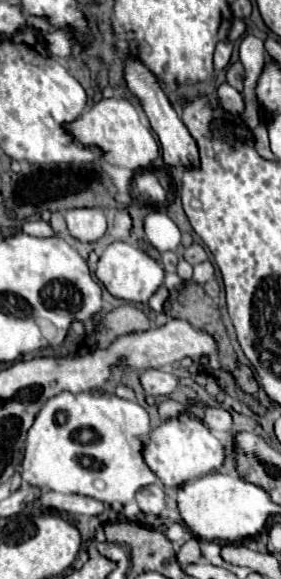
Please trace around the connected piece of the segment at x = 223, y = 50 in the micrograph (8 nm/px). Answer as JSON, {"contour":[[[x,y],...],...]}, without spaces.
{"contour":[[[221,41],[221,43],[217,45],[217,49],[215,49],[215,69],[217,69],[217,71],[221,71],[221,69],[225,69],[225,67],[229,65],[231,53],[233,53],[231,41]]]}

